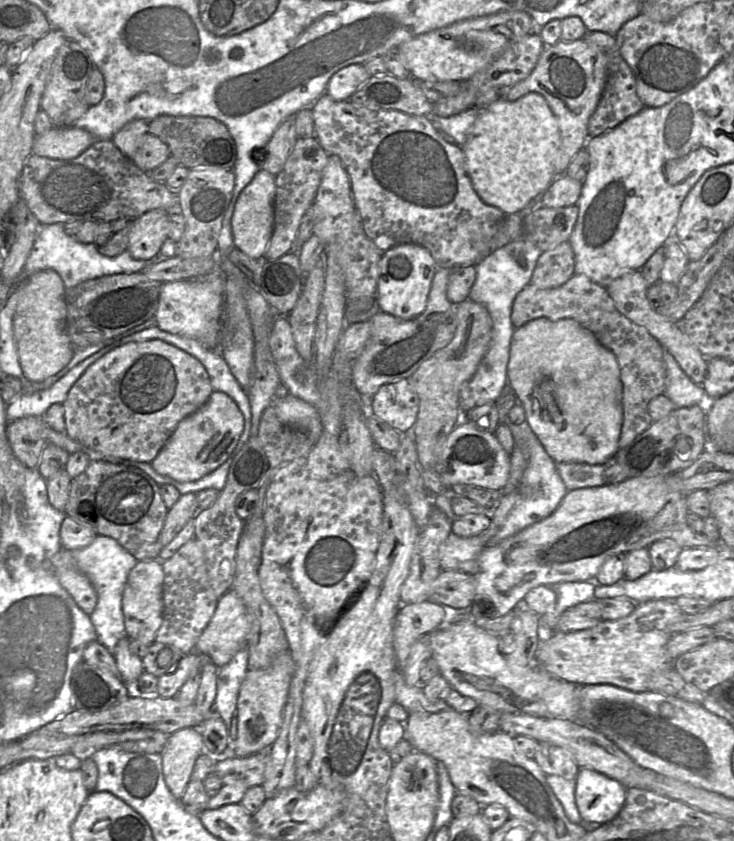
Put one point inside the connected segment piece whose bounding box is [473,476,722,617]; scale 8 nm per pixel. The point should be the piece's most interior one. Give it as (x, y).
(591, 524)

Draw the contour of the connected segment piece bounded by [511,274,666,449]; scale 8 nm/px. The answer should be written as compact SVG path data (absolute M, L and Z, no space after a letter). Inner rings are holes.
M574 274L557 288L541 289L528 284L517 294L511 314L515 329L541 317L551 321L572 318L590 330L604 347L615 354L623 384L623 424L618 446L619 449L626 447L653 423L648 412L649 402L664 395L666 368L663 347L646 328L633 323L619 312L605 287L583 274Z

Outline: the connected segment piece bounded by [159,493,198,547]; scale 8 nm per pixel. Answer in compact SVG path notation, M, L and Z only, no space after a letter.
M197 493L181 495L179 500L168 510L159 541L161 547L168 545L186 523L195 517L197 511Z

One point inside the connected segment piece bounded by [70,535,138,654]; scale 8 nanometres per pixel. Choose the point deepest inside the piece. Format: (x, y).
(104, 562)

